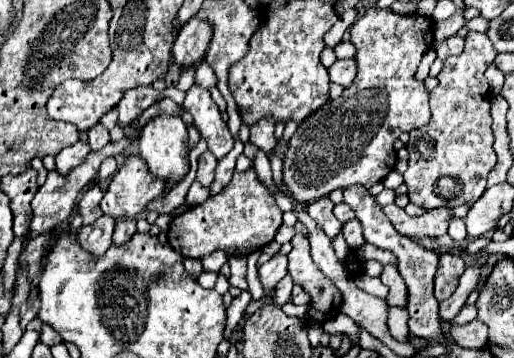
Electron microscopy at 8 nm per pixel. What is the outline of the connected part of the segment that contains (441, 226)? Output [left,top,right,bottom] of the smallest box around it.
[384,205,468,241]

